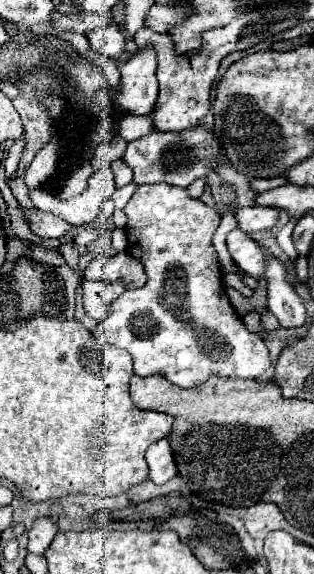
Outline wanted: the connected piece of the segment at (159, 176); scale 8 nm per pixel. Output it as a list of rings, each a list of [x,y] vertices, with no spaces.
[[[204,124],[194,126],[192,130],[180,132],[150,132],[134,142],[128,142],[124,162],[132,168],[136,186],[144,184],[172,184],[178,188],[188,188],[194,180],[204,180],[210,172],[216,172],[222,164],[218,158],[222,154],[220,140]]]

